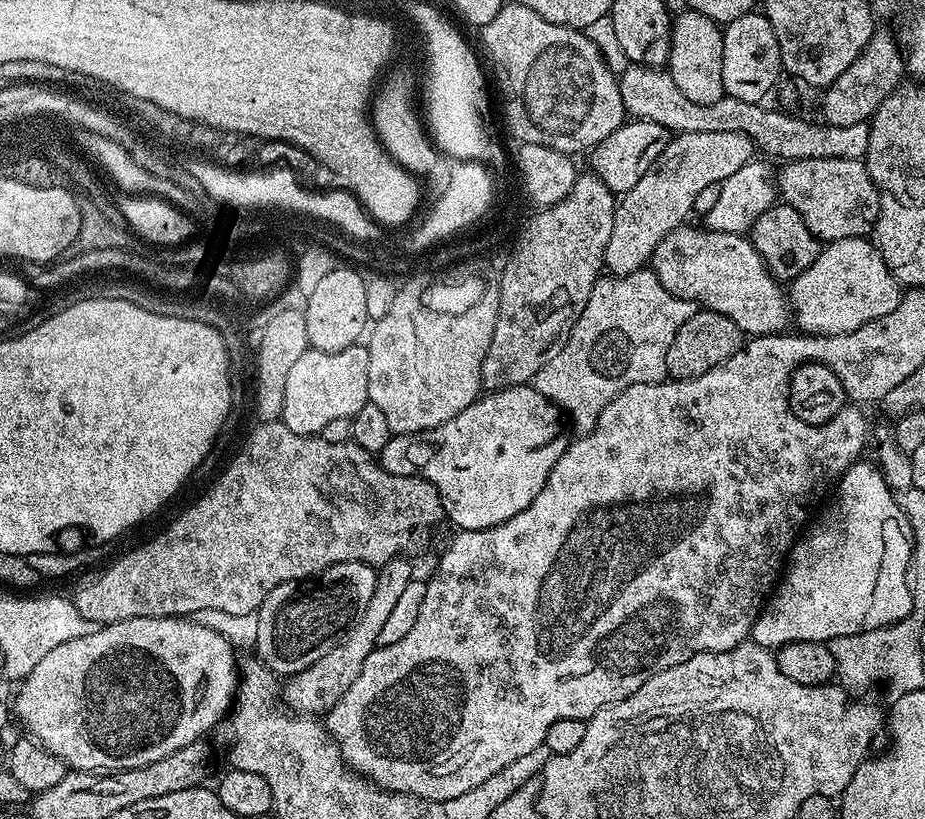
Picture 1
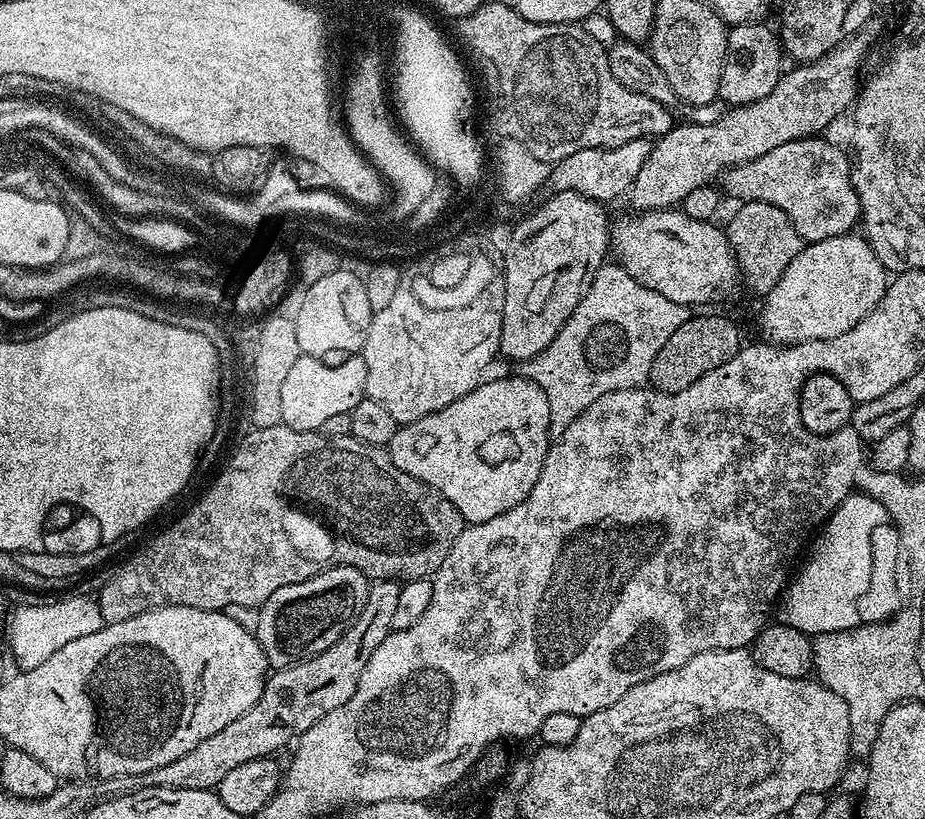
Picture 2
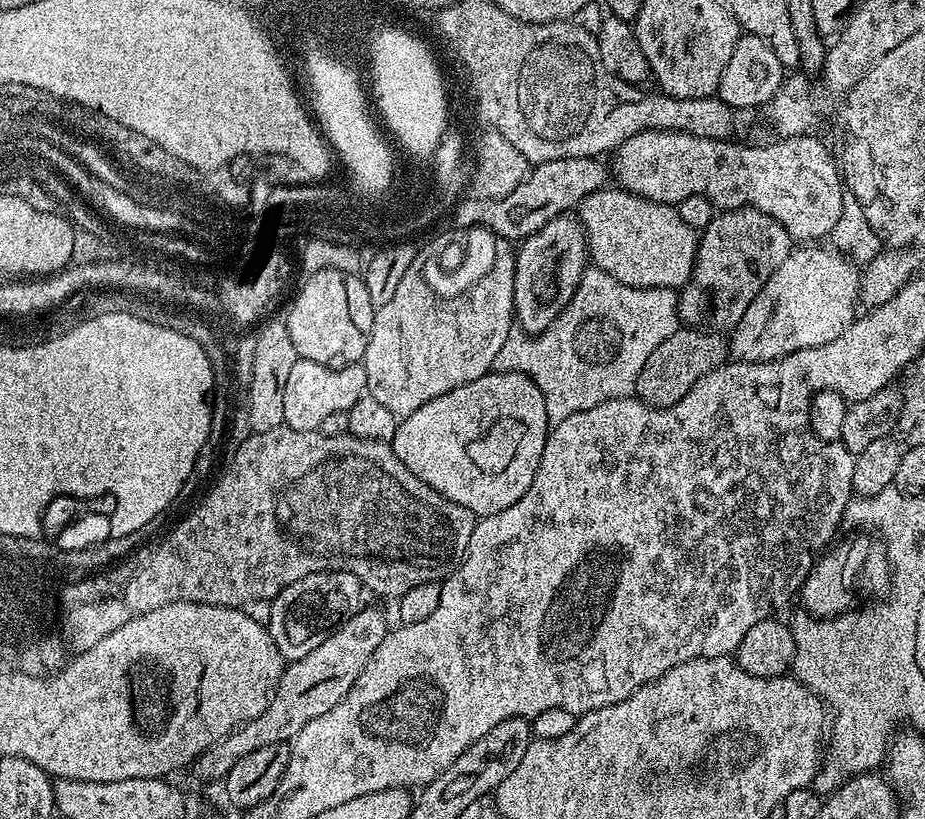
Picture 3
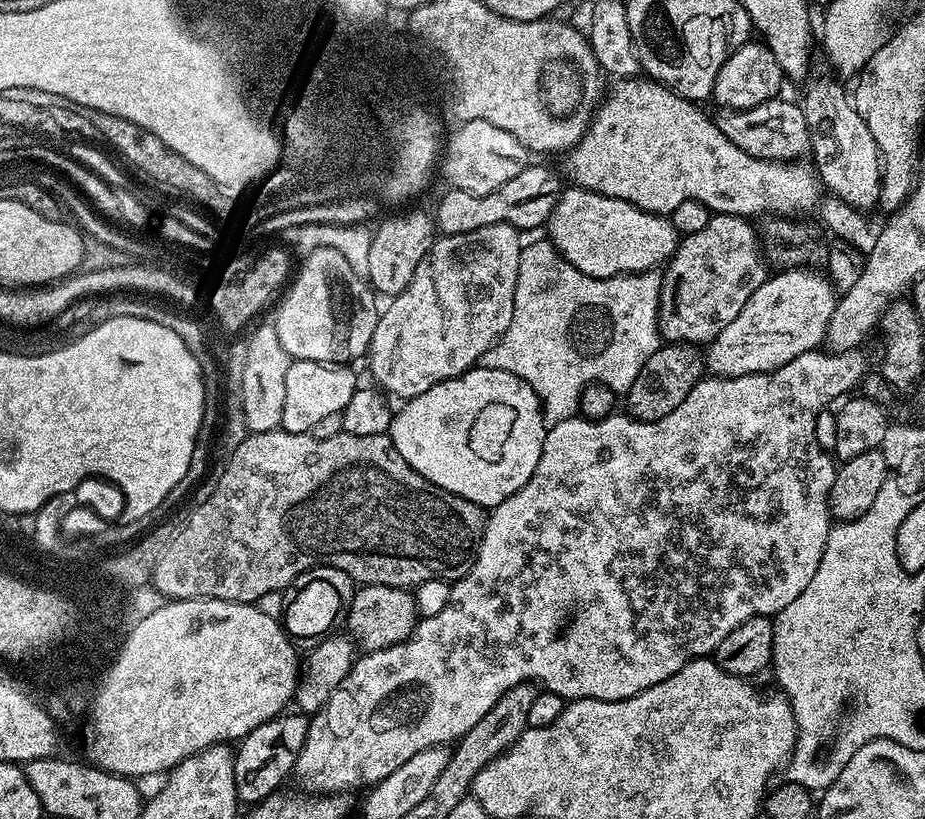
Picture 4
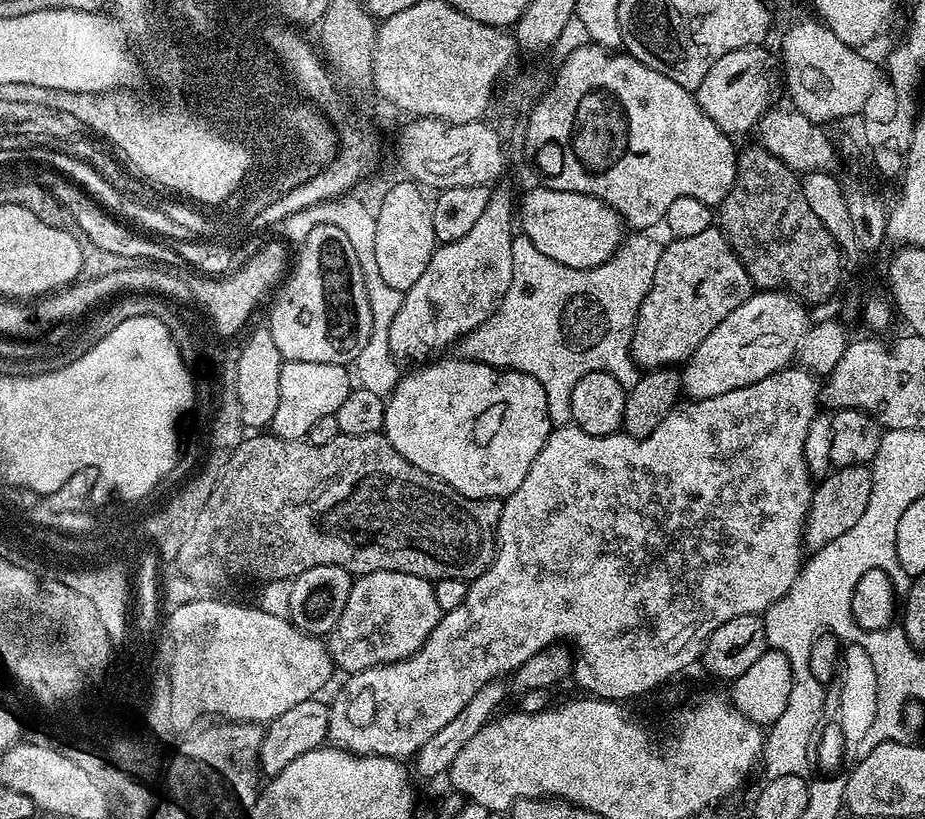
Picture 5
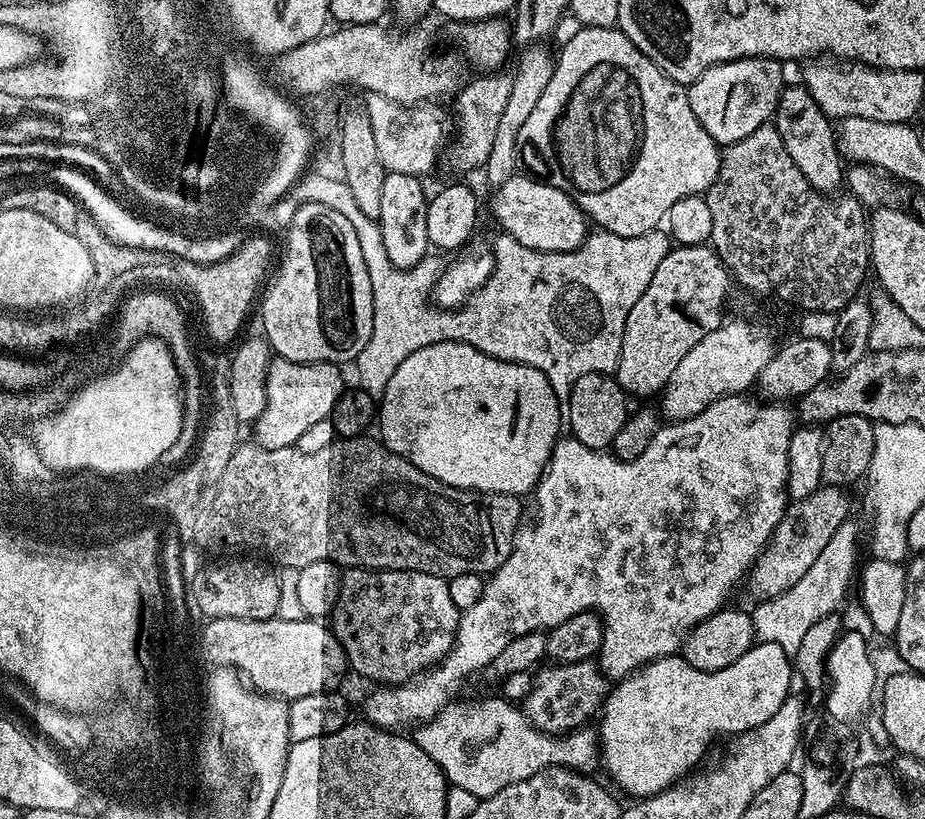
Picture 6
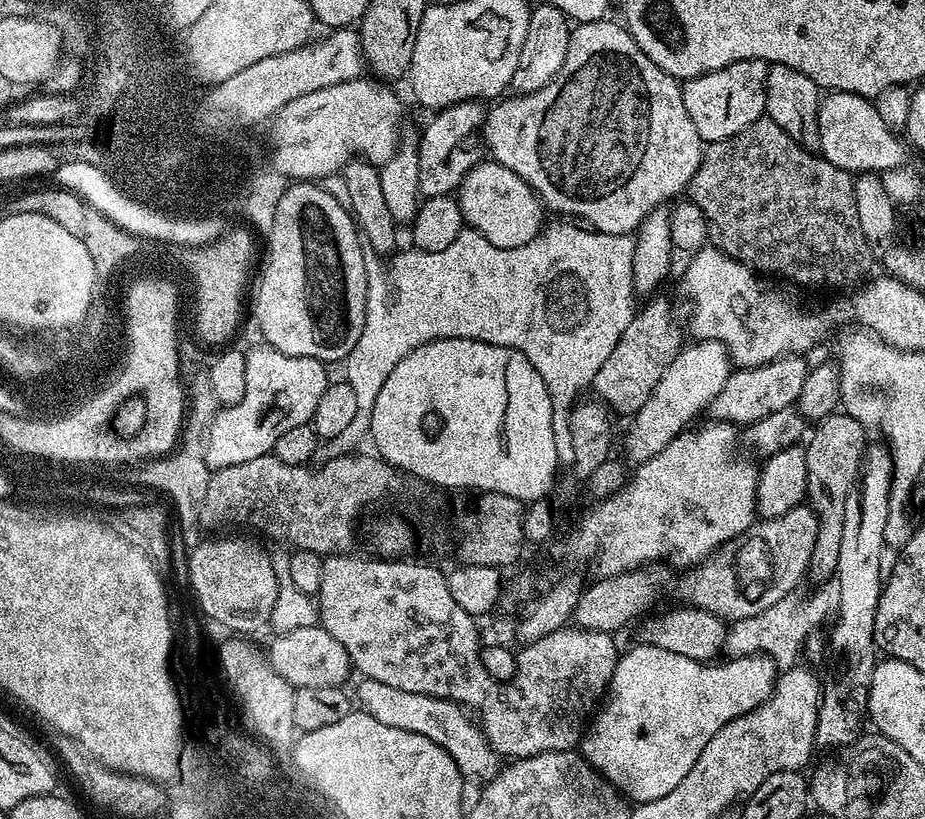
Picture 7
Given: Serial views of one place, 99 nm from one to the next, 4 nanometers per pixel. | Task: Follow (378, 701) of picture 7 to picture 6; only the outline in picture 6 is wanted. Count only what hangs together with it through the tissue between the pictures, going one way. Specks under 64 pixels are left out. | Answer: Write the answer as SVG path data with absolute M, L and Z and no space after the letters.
M492 696L469 704L448 704L433 720L415 725L416 745L444 771L448 783L479 798L498 794L514 782L522 782L543 768L571 768L574 772L595 773L601 763L601 749L595 727L576 728L562 736L538 730L513 701Z

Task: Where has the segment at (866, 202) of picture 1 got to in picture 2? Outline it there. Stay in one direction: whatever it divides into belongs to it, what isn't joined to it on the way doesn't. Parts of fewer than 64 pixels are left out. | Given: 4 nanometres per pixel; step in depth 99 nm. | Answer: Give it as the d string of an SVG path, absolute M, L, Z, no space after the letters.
M809 138L786 142L782 146L774 146L770 154L762 154L762 158L754 158L754 162L739 164L727 169L723 173L722 188L736 199L736 202L757 200L758 202L770 202L770 206L778 206L786 214L786 218L792 220L794 230L798 230L801 241L811 242L825 240L835 236L846 236L853 231L852 228L861 223L860 203L858 194L854 190L852 181L853 161L847 151L843 152L836 144L824 140L828 138Z

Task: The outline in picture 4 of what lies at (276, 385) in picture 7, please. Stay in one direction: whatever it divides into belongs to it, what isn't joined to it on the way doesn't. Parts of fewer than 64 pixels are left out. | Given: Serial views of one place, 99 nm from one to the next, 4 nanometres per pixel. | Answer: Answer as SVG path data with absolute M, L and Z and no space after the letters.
M292 360L286 370L286 402L282 405L280 427L287 432L311 433L312 427L323 417L343 412L358 387L352 370L318 360Z

